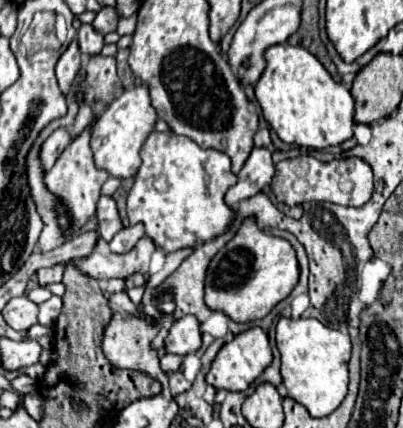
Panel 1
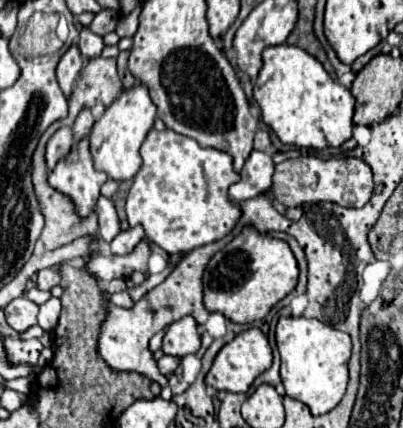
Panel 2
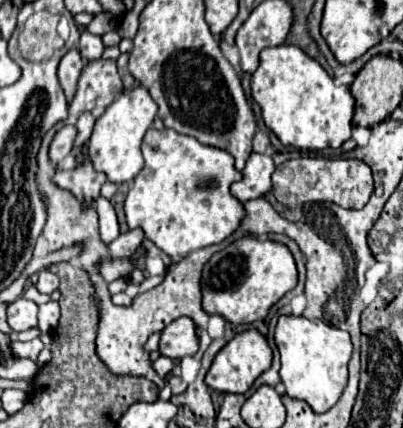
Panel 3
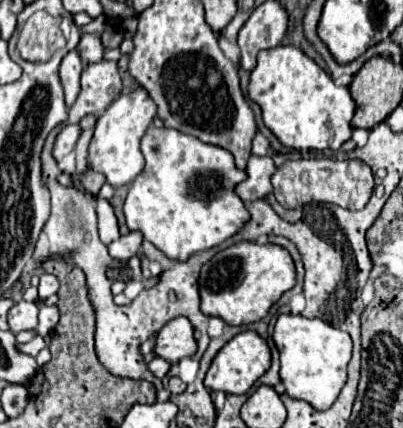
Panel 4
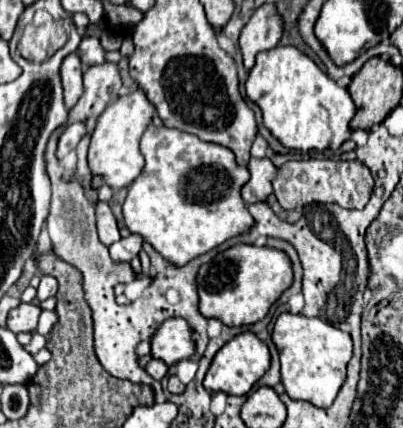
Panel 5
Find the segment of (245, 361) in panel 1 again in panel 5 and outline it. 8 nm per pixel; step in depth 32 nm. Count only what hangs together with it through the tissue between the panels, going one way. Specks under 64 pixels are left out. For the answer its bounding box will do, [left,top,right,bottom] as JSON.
[204,332,270,394]

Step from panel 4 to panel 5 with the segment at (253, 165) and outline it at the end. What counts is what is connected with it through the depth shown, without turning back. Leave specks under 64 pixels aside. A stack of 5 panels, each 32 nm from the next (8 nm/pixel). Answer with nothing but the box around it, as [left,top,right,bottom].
[240,158,276,204]

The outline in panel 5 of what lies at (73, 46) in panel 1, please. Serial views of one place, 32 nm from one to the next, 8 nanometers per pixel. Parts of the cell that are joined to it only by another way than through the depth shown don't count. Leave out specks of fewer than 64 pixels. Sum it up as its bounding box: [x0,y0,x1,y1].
[60,52,82,108]

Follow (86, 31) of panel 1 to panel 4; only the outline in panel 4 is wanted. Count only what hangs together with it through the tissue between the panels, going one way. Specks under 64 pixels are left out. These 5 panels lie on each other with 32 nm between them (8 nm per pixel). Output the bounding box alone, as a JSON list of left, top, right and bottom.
[78,34,104,64]

